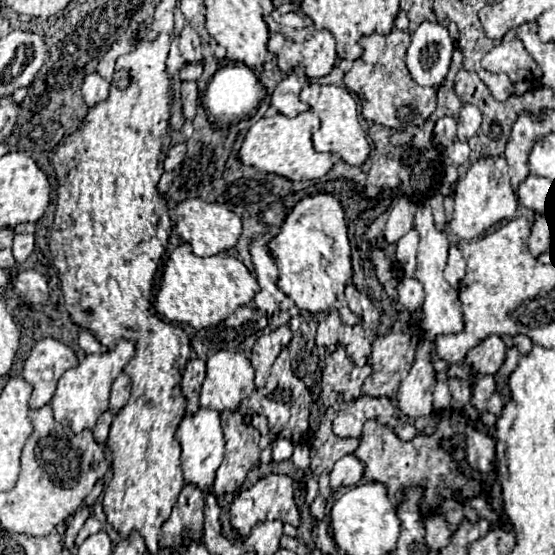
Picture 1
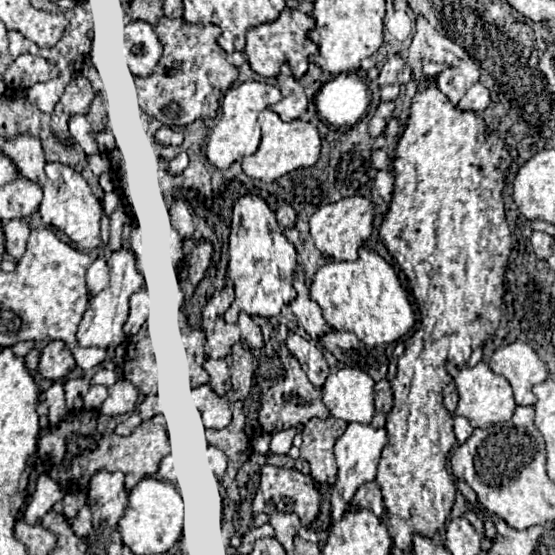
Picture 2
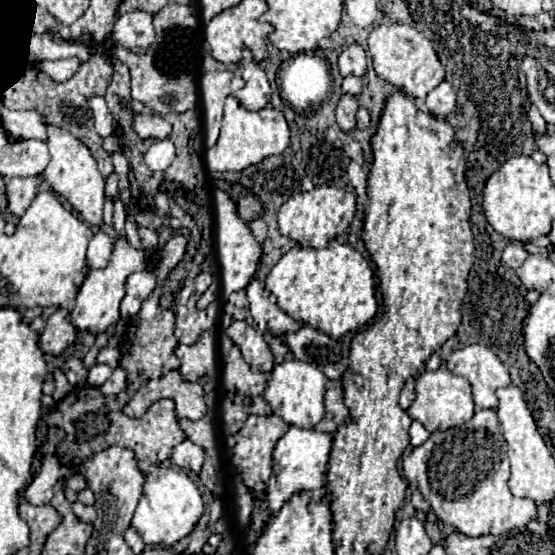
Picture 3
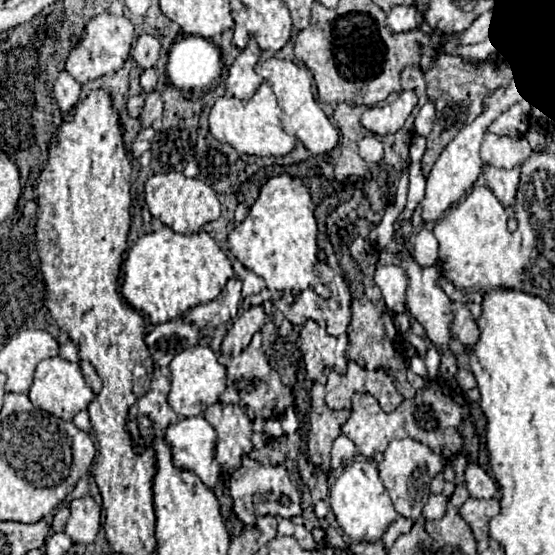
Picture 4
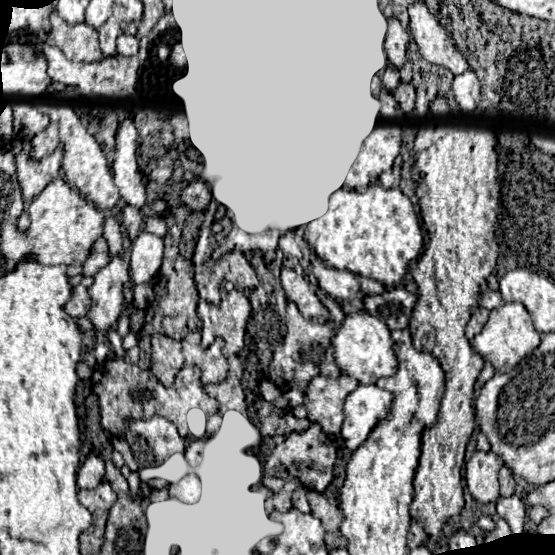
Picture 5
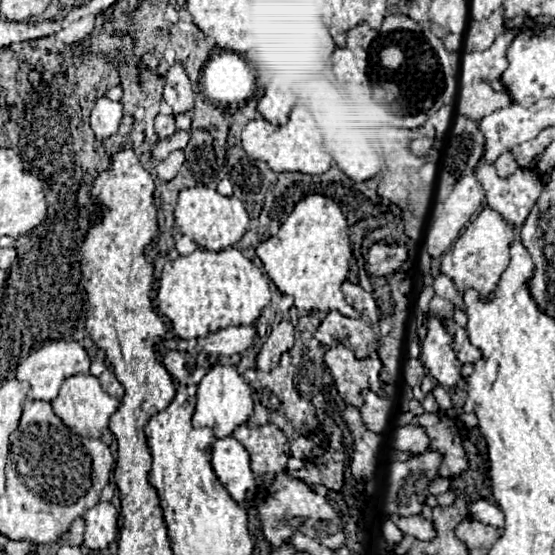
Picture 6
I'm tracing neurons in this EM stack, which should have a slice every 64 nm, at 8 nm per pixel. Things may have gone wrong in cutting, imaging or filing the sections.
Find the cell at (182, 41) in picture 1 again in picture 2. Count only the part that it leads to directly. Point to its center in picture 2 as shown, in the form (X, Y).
(393, 67)

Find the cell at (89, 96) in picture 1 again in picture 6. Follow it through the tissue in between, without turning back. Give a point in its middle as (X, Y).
(105, 116)

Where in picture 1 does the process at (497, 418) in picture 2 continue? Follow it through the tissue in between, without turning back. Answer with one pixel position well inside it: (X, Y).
(80, 398)

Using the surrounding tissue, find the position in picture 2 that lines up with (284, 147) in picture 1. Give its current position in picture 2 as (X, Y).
(282, 150)

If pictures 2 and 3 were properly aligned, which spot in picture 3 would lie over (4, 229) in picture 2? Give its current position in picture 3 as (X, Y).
(4, 191)

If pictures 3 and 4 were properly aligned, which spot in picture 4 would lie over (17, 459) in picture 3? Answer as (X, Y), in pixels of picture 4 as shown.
(501, 453)

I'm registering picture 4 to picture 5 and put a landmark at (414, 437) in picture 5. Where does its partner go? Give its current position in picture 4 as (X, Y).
(153, 474)

